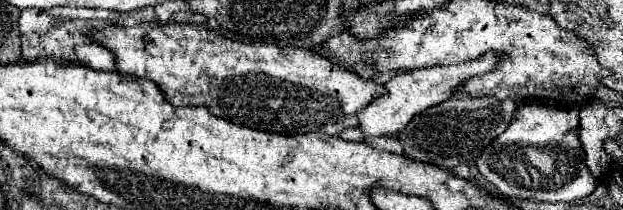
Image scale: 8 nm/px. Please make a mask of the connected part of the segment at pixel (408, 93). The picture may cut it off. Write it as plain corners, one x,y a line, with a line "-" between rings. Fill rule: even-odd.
491,50
477,60
469,60
469,62
455,64
455,66
429,66
429,68
417,68
417,70
409,70
409,72
397,72
385,84
387,94
383,94
383,98
379,98
379,102
373,102
373,106
367,106
367,110
363,110
363,114
359,114
359,128
363,128
365,136
393,136
399,130
403,130
411,122
411,118
415,118
417,114
455,96
465,80
469,80
473,76
483,76
483,74
495,70
497,62
499,62
499,54
495,54

